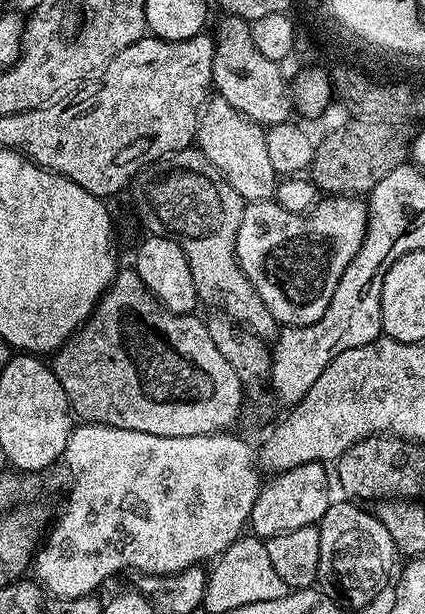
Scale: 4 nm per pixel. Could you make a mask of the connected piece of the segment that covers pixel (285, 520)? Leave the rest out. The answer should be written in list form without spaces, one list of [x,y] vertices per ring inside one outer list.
[[[317,462],[315,464],[303,464],[302,466],[294,466],[285,472],[275,473],[271,477],[272,480],[263,485],[258,494],[258,498],[252,507],[252,514],[250,517],[250,532],[251,535],[267,538],[270,536],[277,536],[283,532],[290,530],[298,530],[298,526],[310,526],[311,524],[319,525],[320,519],[326,514],[330,497],[328,497],[328,476],[330,480],[330,472],[328,472],[323,463]]]

